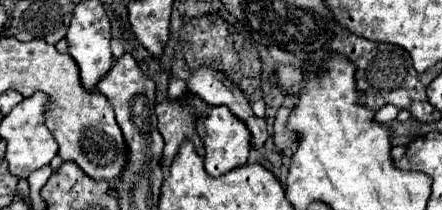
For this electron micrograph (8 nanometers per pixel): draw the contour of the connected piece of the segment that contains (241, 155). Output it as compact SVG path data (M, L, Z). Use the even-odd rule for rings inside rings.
M210 106L208 114L196 118L196 132L202 138L205 155L204 168L210 176L222 176L236 166L244 166L248 160L250 132L244 122L240 122L226 106Z

